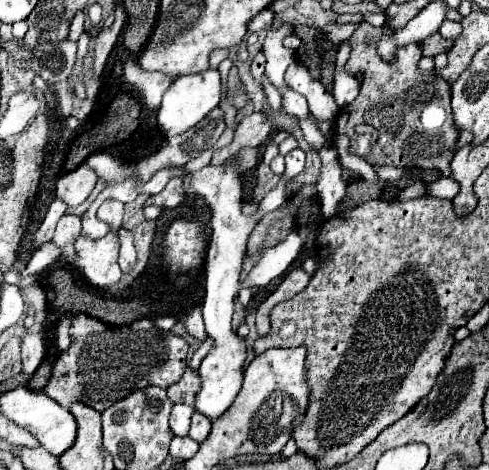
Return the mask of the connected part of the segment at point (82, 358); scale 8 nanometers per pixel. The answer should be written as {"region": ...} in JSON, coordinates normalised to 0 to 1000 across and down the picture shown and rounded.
{"region":[[[157,670],[145,683],[149,730],[112,768],[104,811],[92,823],[92,836],[129,866],[141,866],[149,849],[162,849],[198,874],[215,874],[235,853],[301,819],[342,828],[350,815],[370,806],[382,781],[378,760],[387,734],[374,717],[362,717],[346,704],[317,696],[317,734],[301,751],[301,743],[288,743],[288,730],[276,730],[276,691],[215,691],[182,670]]]}

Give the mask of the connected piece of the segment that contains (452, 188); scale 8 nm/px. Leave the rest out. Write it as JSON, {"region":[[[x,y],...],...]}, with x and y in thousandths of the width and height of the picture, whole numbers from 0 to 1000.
{"region":[[[898,381],[873,394],[873,415],[894,419],[894,423],[922,423],[930,419],[935,406],[939,406],[939,394],[926,385],[910,385],[910,381]]]}

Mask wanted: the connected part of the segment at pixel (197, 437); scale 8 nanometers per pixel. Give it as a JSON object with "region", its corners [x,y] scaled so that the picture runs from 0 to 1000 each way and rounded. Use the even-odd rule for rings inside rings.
{"region":[[[403,874],[391,887],[391,913],[387,913],[387,930],[403,943],[415,943],[427,930],[431,917],[431,896],[419,883],[407,883]]]}

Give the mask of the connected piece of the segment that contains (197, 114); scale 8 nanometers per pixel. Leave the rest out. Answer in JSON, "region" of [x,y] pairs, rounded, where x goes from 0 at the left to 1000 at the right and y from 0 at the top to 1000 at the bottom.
{"region":[[[423,147],[415,151],[415,160],[382,160],[374,168],[362,168],[333,202],[329,228],[321,236],[321,266],[342,291],[358,291],[391,274],[431,232],[440,232],[448,223],[448,206],[452,206],[452,160],[444,147]]]}

